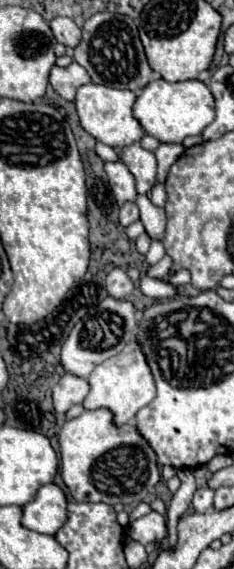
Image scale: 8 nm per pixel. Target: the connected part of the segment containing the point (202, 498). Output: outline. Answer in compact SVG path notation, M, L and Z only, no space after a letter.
M197 482L197 484L200 484L200 486L198 487L198 491L194 493L192 505L194 505L194 509L196 509L198 513L206 513L206 511L212 509L212 503L214 503L214 491L208 489L203 482Z

